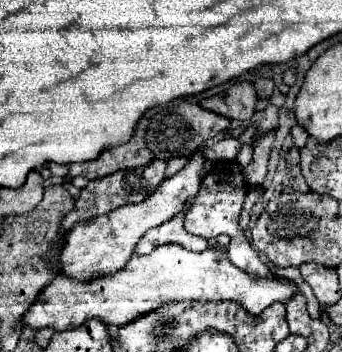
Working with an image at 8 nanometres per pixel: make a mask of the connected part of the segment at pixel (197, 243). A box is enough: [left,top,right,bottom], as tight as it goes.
[136,196,208,254]

